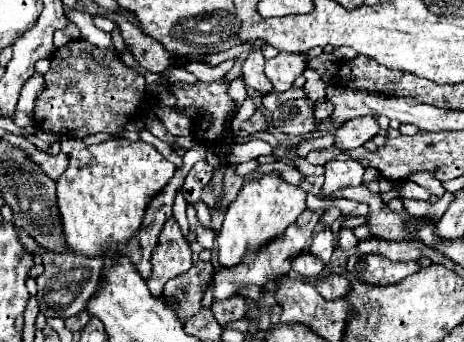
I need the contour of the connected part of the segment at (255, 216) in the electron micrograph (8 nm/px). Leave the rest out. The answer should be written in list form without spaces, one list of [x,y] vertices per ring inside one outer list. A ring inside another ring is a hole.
[[[264,174],[262,178],[248,180],[238,192],[236,200],[228,206],[222,230],[216,238],[218,262],[228,266],[238,266],[244,262],[248,252],[264,248],[272,238],[284,234],[284,230],[296,222],[296,218],[306,210],[306,192],[298,186],[286,184],[278,174]]]

